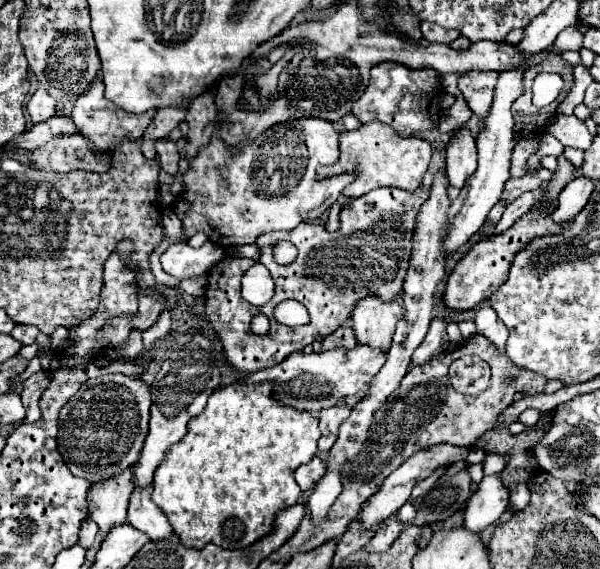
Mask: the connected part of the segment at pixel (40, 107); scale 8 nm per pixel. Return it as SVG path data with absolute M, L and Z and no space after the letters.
M39 88L31 96L31 100L27 104L27 112L29 112L33 122L43 122L43 120L51 118L57 112L57 102L45 88Z

